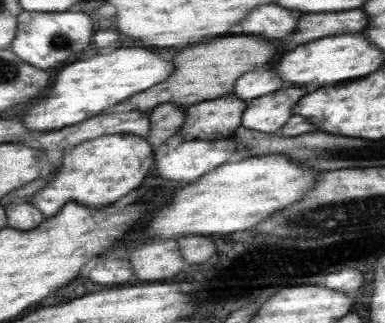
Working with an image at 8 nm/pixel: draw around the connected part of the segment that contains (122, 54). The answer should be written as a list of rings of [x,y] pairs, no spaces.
[[[119,48],[111,54],[99,54],[89,60],[79,60],[73,64],[67,64],[61,68],[57,76],[57,84],[45,92],[41,100],[35,104],[29,104],[21,112],[21,122],[25,124],[27,130],[61,130],[65,126],[73,126],[81,120],[87,120],[95,116],[97,112],[105,110],[107,106],[113,106],[137,92],[143,92],[163,80],[173,72],[173,66],[167,60],[161,60],[157,52],[147,50],[147,48]]]

